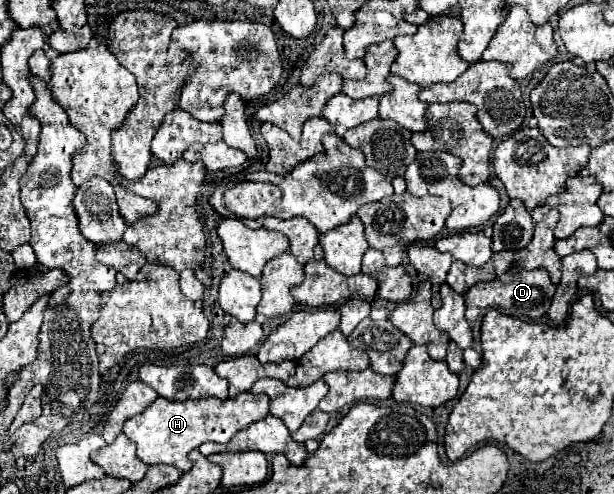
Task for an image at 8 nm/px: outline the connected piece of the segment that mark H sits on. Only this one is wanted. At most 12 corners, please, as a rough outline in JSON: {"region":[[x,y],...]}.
{"region":[[268,396],[172,402],[124,422],[138,458],[192,468],[188,452],[268,416]]}

